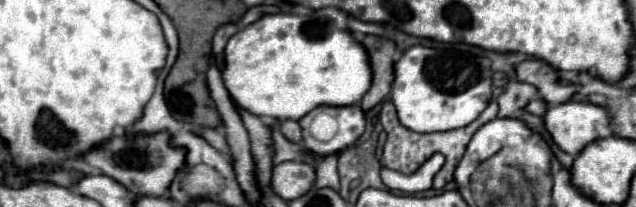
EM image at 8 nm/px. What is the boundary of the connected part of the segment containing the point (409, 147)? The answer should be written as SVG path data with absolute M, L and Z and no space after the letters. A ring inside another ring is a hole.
M493 99L493 101L489 101L487 109L485 109L473 123L469 123L469 125L465 125L465 127L461 127L461 129L453 129L453 131L445 131L445 133L415 133L415 131L405 129L405 127L399 123L399 119L397 119L397 115L395 115L393 103L391 103L391 101L385 101L383 107L381 107L381 113L379 113L379 121L381 121L383 129L387 131L385 167L409 175L409 173L415 173L433 153L441 153L441 155L445 155L445 165L443 165L443 169L437 173L435 185L433 185L435 189L441 189L445 183L449 183L449 181L453 179L453 171L455 171L457 163L461 161L461 157L463 157L463 153L465 153L465 149L467 149L467 143L471 141L473 133L475 133L481 125L485 125L487 121L493 121L495 117L497 117L497 101Z

